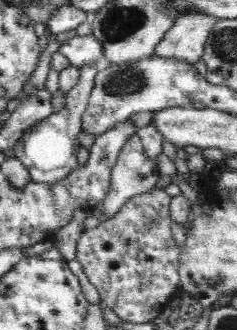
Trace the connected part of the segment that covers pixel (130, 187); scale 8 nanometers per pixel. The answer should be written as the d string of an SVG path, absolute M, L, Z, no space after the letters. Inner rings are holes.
M131 134L113 166L109 193L101 210L111 217L131 197L153 189L157 179L155 160L145 155L139 134Z

